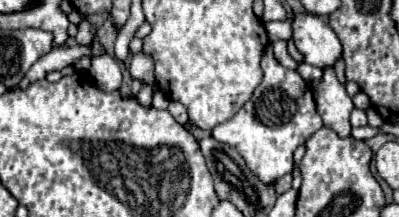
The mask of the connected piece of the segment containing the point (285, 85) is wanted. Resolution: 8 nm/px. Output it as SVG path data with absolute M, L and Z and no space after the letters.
M268 46L262 56L264 80L252 94L252 98L240 108L240 112L224 124L212 128L212 138L234 146L246 160L248 168L264 182L272 184L276 178L288 174L294 166L294 150L308 140L316 130L320 130L322 118L316 112L314 96L302 76L294 70L280 66Z

